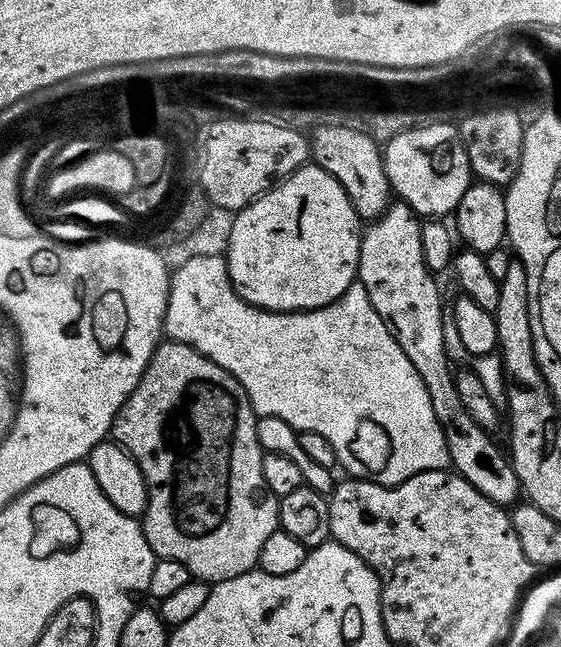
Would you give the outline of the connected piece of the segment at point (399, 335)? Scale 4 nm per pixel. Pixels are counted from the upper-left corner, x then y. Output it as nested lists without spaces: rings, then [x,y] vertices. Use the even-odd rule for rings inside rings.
[[[403,202],[389,203],[388,209],[363,229],[360,238],[358,282],[370,294],[370,306],[378,310],[378,318],[386,322],[390,334],[402,346],[402,354],[410,358],[410,366],[418,370],[434,406],[434,418],[444,431],[448,459],[454,472],[484,494],[492,503],[512,506],[521,499],[520,483],[512,469],[505,449],[492,441],[493,437],[478,426],[462,406],[455,388],[454,368],[451,368],[448,347],[444,341],[446,308],[440,305],[437,277],[422,258],[421,221],[412,207]]]

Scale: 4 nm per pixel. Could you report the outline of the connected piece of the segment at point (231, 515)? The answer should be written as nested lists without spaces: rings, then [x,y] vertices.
[[[165,339],[157,344],[146,370],[140,375],[140,383],[126,398],[126,402],[118,410],[118,414],[112,419],[111,439],[122,445],[129,454],[138,462],[142,474],[148,483],[148,505],[142,517],[144,537],[150,546],[150,550],[161,560],[173,560],[182,562],[186,570],[197,580],[204,581],[211,586],[218,582],[226,582],[230,578],[238,578],[242,574],[253,571],[258,565],[258,554],[262,550],[266,538],[274,534],[280,527],[279,499],[266,486],[266,478],[262,478],[262,458],[265,451],[258,442],[256,422],[258,413],[252,408],[250,398],[243,386],[235,380],[218,362],[206,358],[194,346],[183,344],[177,340]]]

